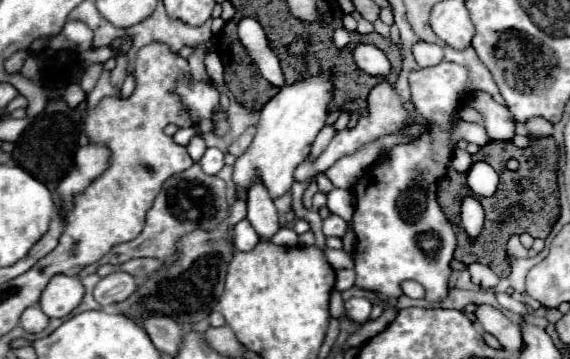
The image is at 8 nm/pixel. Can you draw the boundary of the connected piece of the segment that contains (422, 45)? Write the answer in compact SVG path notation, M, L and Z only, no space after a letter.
M415 42L413 48L413 58L415 62L419 64L419 68L425 68L425 66L435 66L443 60L443 48L437 46L437 44L429 44L429 42Z

